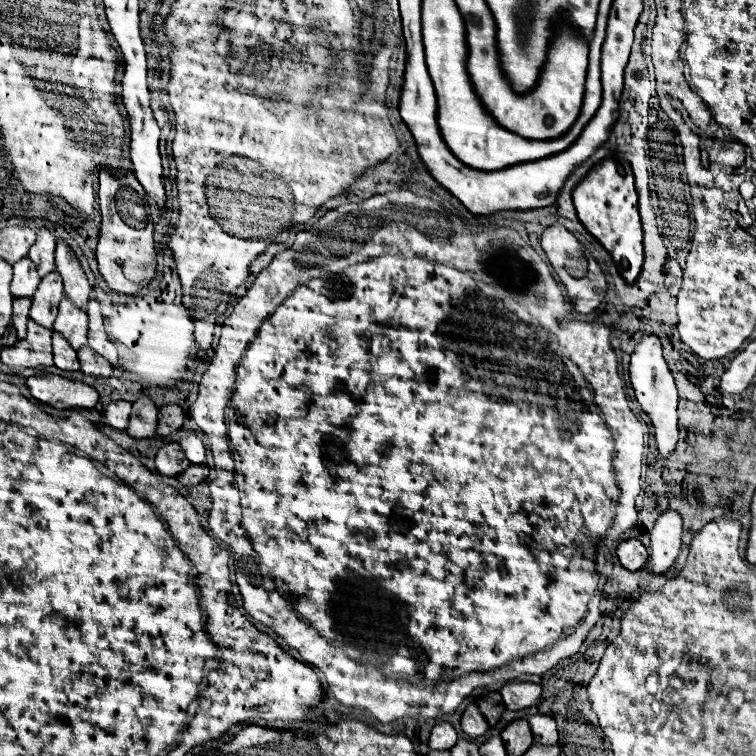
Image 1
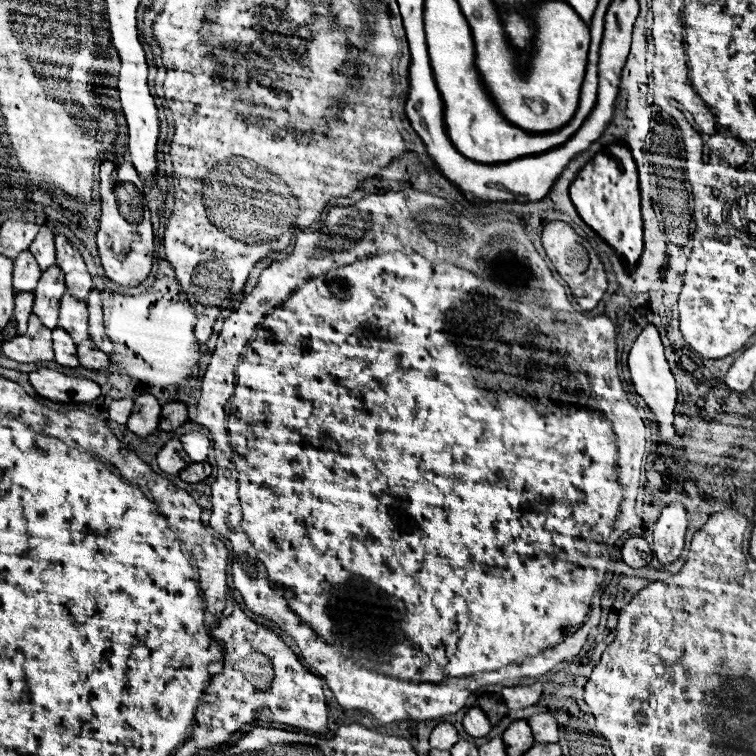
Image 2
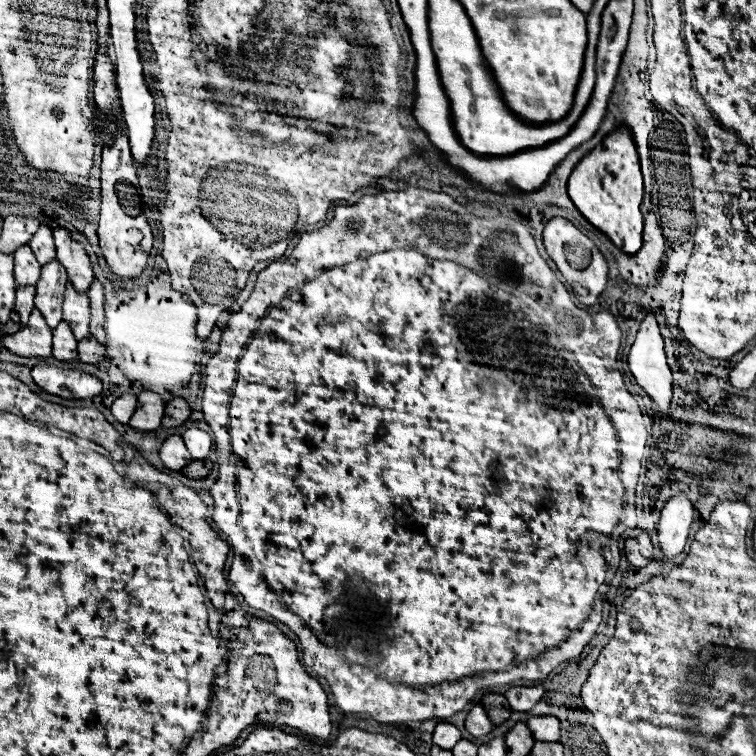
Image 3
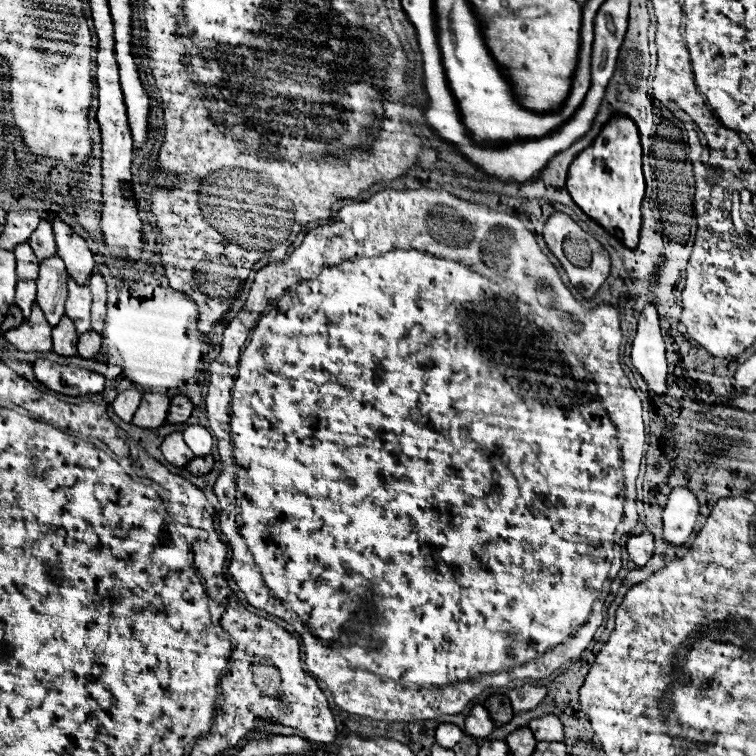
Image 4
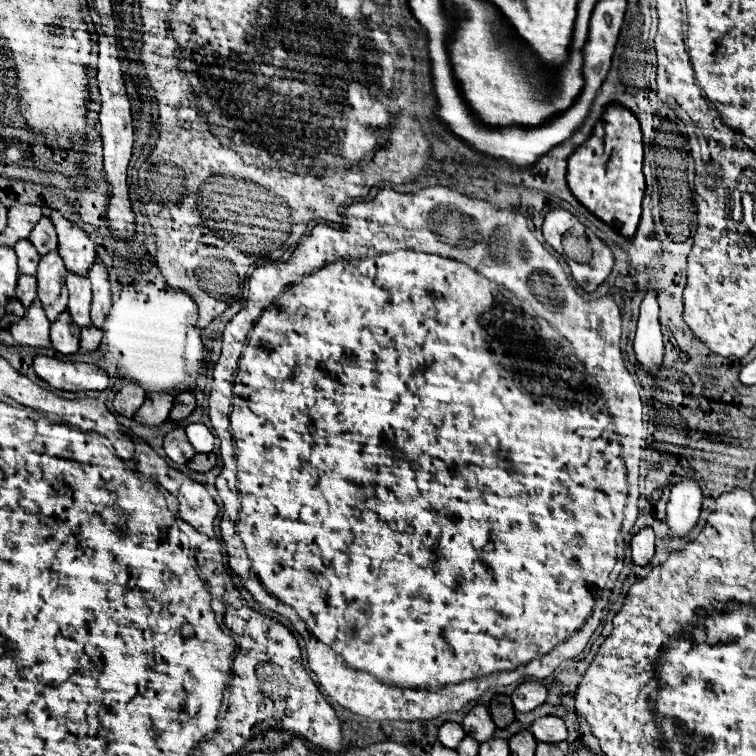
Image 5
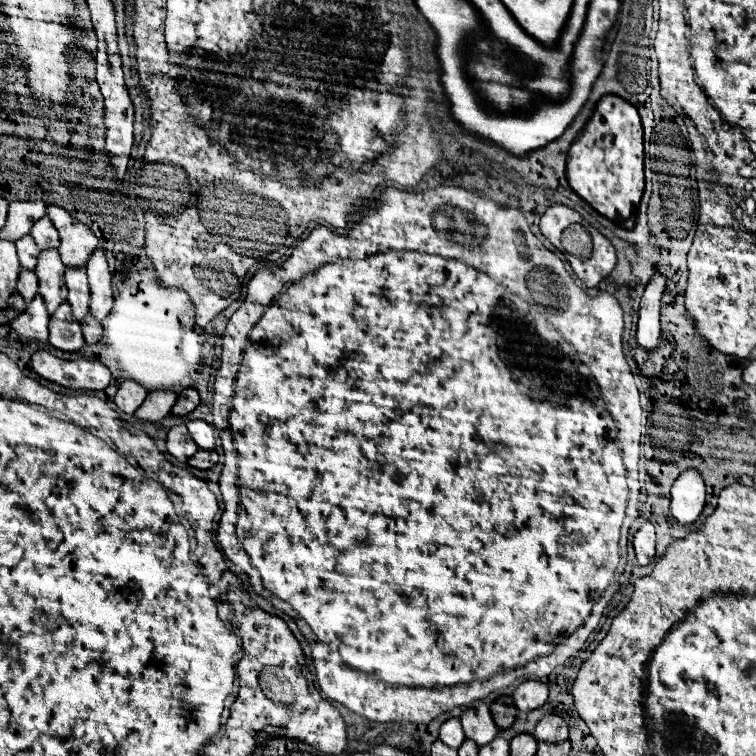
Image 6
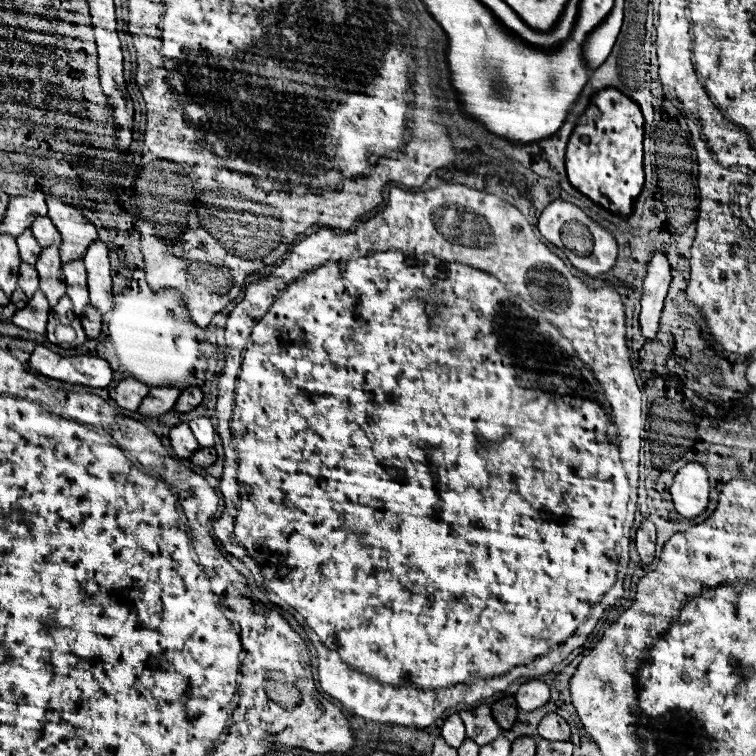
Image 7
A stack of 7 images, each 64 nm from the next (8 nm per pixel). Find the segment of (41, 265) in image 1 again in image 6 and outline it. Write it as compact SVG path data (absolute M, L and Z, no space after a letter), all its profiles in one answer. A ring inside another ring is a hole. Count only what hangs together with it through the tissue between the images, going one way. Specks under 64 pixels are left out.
M44 216L42 220L36 220L34 226L32 226L32 230L30 230L30 234L36 240L36 244L38 244L40 250L48 250L48 248L58 248L60 246L58 232L56 232L56 228L50 222L48 216Z

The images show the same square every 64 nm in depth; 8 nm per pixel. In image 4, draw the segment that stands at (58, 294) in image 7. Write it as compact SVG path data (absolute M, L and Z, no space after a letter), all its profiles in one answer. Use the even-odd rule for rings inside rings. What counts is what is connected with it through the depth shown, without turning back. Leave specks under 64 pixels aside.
M50 256L40 262L40 272L36 278L38 294L36 302L44 310L46 320L54 326L64 316L64 302L66 302L66 280L68 272L64 262L58 256Z

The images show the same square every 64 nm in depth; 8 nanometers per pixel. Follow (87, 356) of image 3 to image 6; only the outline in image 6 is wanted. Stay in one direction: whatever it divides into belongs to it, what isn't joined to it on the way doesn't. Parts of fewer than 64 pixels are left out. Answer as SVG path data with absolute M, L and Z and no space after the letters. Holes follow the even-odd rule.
M90 312L86 314L86 318L82 322L82 332L84 332L86 344L96 344L102 338L102 326Z

